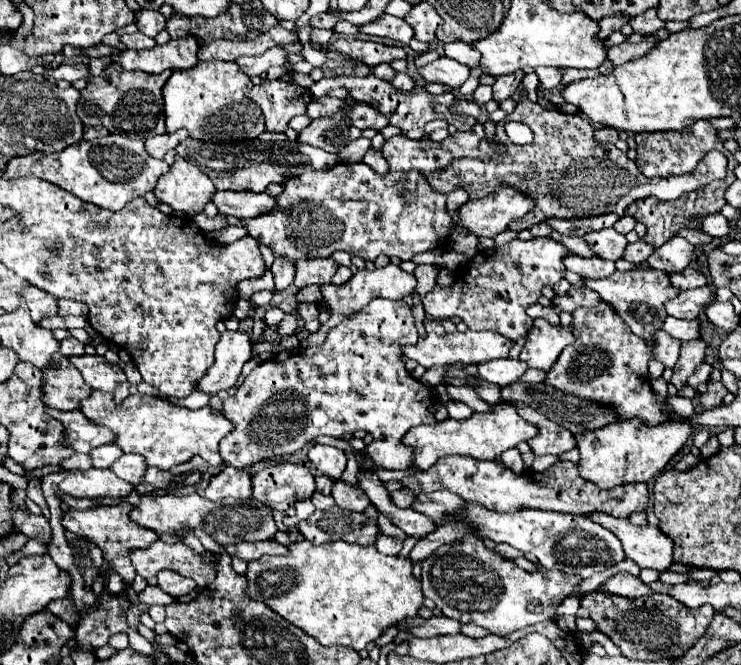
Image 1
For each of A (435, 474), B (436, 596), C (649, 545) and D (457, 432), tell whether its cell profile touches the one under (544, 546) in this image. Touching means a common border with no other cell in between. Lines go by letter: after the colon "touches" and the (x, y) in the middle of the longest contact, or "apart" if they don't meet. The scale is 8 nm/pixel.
A: touches (524, 508)
B: touches (561, 570)
C: touches (611, 533)
D: apart

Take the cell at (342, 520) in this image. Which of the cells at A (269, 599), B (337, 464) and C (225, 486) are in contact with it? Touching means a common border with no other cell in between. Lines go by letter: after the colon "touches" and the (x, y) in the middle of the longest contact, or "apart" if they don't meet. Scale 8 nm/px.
A: touches (338, 540)
B: apart
C: apart

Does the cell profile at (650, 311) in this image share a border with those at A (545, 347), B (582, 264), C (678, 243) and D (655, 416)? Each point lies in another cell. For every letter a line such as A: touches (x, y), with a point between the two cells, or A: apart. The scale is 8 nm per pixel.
A: apart
B: touches (600, 277)
C: touches (657, 269)
D: touches (628, 327)

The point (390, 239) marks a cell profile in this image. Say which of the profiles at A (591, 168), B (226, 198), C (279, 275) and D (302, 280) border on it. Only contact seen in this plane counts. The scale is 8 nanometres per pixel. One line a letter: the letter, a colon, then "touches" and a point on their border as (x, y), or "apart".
A: touches (450, 163)
B: touches (261, 213)
C: touches (286, 258)
D: touches (313, 258)

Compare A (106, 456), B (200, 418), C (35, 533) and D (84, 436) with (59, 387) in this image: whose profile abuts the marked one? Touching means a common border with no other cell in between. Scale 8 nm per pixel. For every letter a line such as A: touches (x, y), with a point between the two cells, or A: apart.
A: apart
B: touches (84, 399)
C: apart
D: touches (62, 409)

